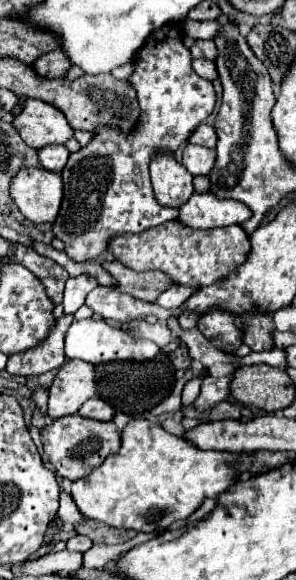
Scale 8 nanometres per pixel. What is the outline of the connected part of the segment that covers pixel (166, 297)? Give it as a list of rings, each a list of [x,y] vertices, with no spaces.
[[[174,284],[174,286],[170,286],[168,290],[164,290],[164,292],[158,296],[156,304],[162,306],[162,308],[170,308],[170,310],[174,310],[174,308],[180,308],[182,302],[184,302],[186,298],[190,298],[190,294],[194,294],[194,292],[196,292],[196,288]]]

